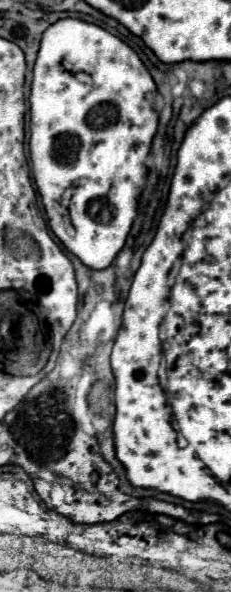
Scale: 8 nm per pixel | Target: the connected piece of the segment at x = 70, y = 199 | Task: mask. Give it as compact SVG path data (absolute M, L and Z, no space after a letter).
M60 19L56 23L52 23L44 31L40 51L38 51L38 59L36 59L36 65L34 65L34 81L32 81L32 93L30 93L30 159L32 159L32 175L34 175L34 181L36 181L36 189L40 197L42 197L42 204L50 230L56 233L56 237L64 243L64 247L70 253L74 253L90 269L106 269L114 261L118 251L124 247L126 235L128 235L128 231L132 227L132 221L136 217L138 197L140 197L140 191L144 187L146 173L148 173L144 161L146 161L146 157L150 153L150 143L152 143L152 137L154 137L156 127L158 127L158 113L156 113L154 103L152 103L154 91L156 91L156 85L154 85L148 69L140 61L140 57L124 41L120 41L114 35L110 35L102 27L92 25L92 23L84 23L80 19Z

